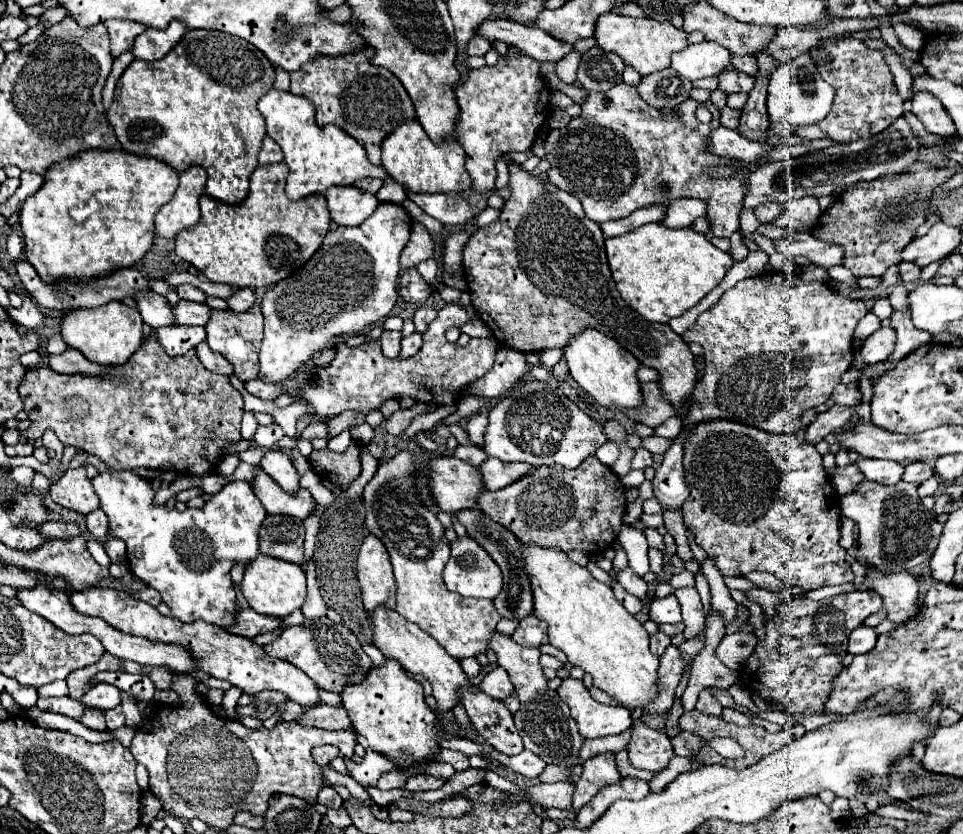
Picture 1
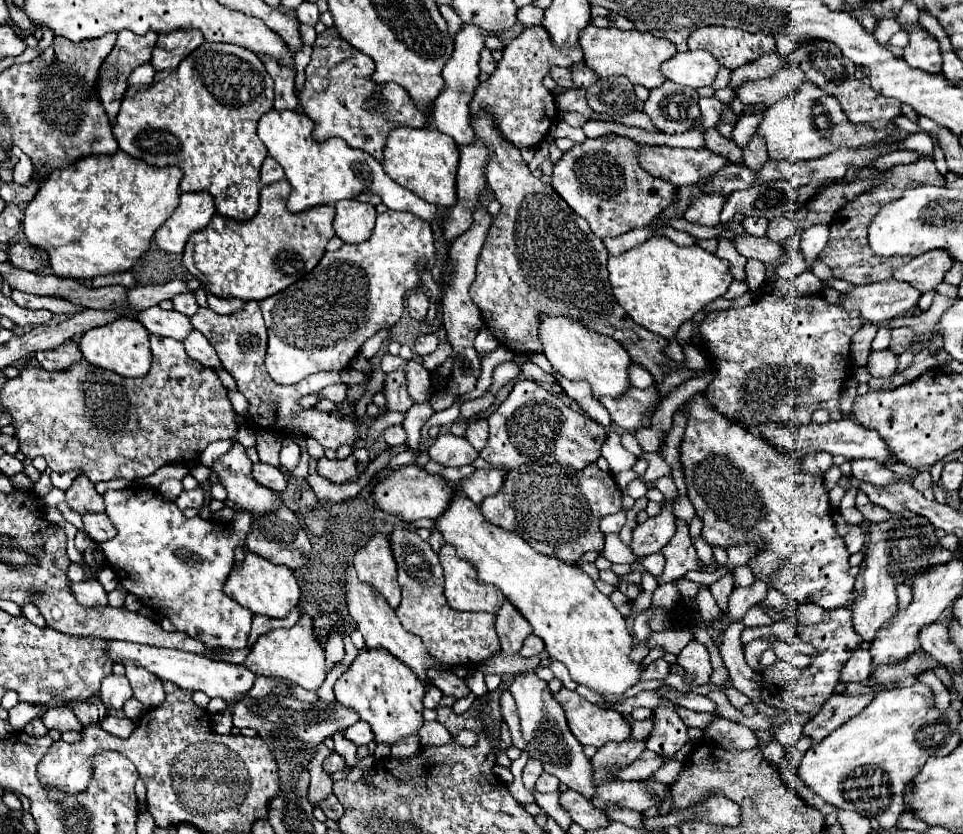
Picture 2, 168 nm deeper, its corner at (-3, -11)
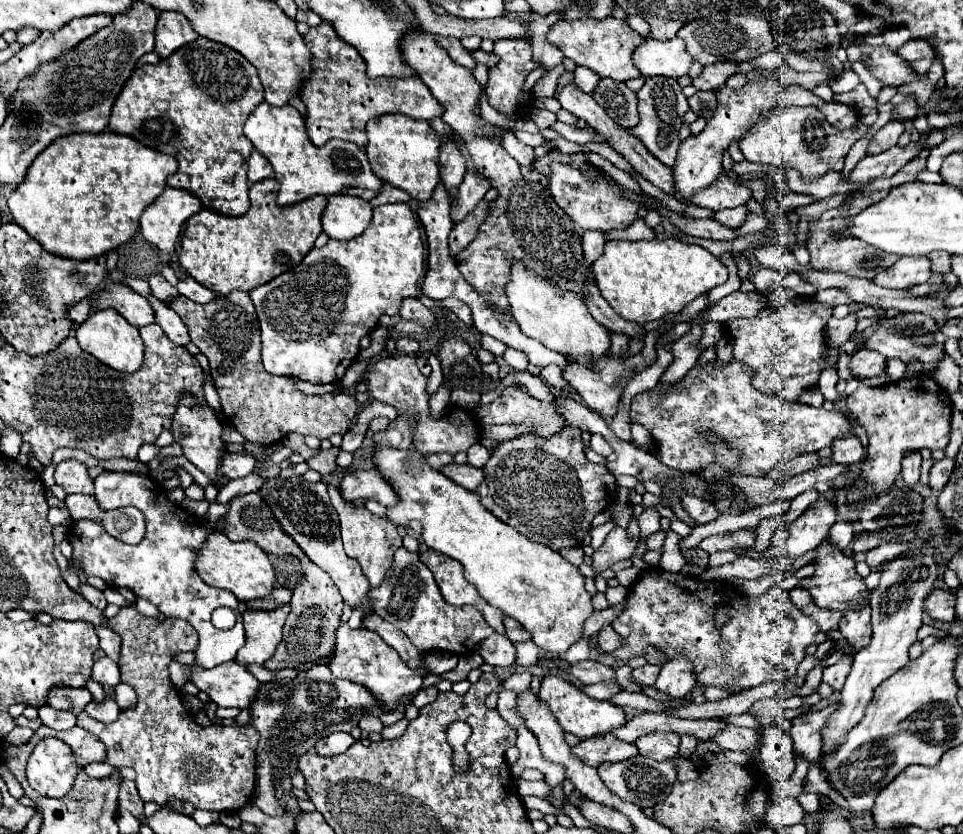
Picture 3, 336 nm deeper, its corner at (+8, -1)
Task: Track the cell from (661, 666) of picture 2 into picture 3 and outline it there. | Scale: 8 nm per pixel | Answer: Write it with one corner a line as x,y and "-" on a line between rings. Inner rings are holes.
646,663
644,667
638,667
638,669
632,671
634,679
640,681
640,685
654,685
658,673
660,673
660,665
656,667
656,665
650,665
650,663

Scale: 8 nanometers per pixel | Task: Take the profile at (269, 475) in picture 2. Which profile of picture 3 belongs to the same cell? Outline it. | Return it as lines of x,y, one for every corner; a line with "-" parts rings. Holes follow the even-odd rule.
226,453
222,459
222,467
220,473
226,475
228,479
238,479
238,477
246,477
248,473
252,473
256,467
256,459
248,453

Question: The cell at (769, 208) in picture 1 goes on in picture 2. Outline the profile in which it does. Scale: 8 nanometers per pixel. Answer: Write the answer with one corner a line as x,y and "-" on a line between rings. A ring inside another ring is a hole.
759,217
759,219
743,219
743,221
741,221
743,229
747,231
747,235
757,235
757,237
763,237
763,235
765,235
767,223
769,223
769,221
763,219
763,217

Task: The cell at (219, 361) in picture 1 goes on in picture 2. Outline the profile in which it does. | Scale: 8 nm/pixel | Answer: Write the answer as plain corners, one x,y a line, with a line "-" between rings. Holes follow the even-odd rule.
193,329
185,339
183,339
183,345
185,345
185,351
191,359
203,363
205,367
211,367
211,369
217,369
221,367
219,363
219,357
215,353
215,349
211,347
211,343
205,339
205,335
197,329

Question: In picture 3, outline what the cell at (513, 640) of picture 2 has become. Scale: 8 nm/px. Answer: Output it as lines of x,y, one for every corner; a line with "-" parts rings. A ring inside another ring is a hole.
492,633
492,637
486,637
482,641
482,647
478,647
478,653
488,665
494,667
506,667
516,661
514,643
502,633

